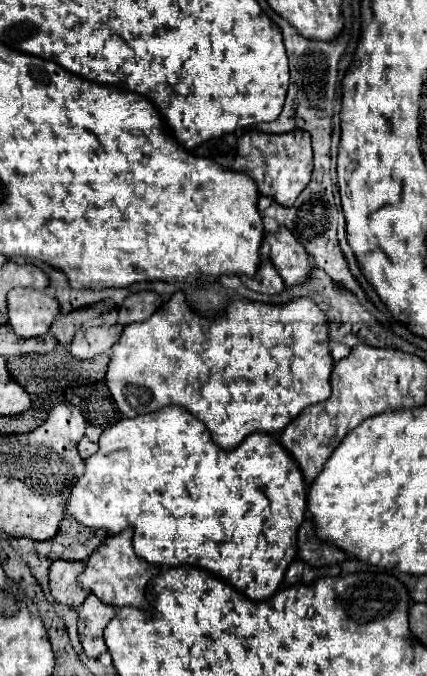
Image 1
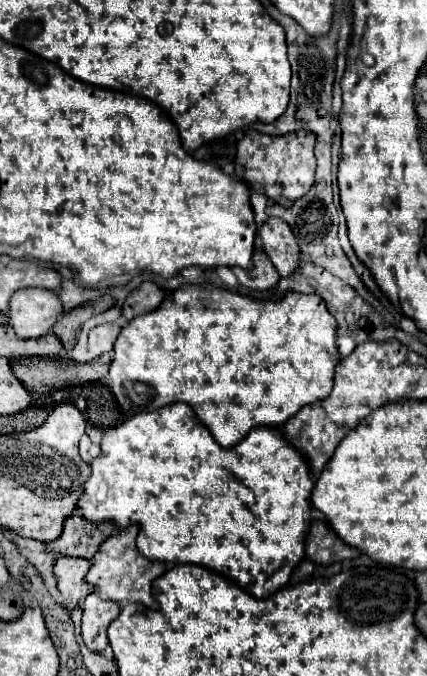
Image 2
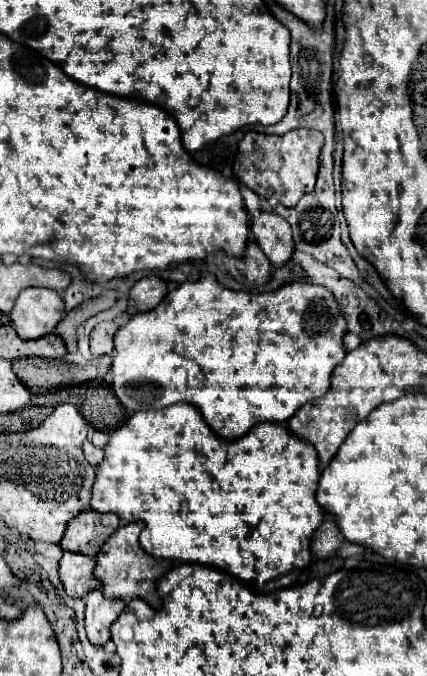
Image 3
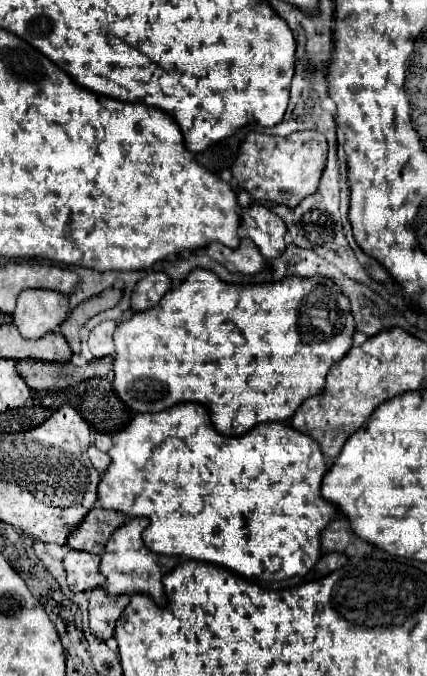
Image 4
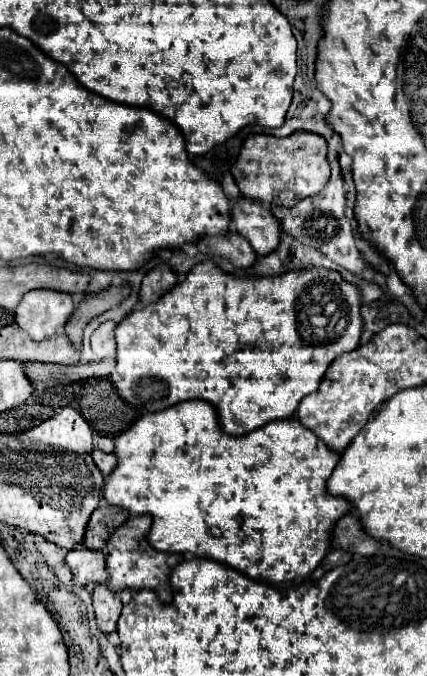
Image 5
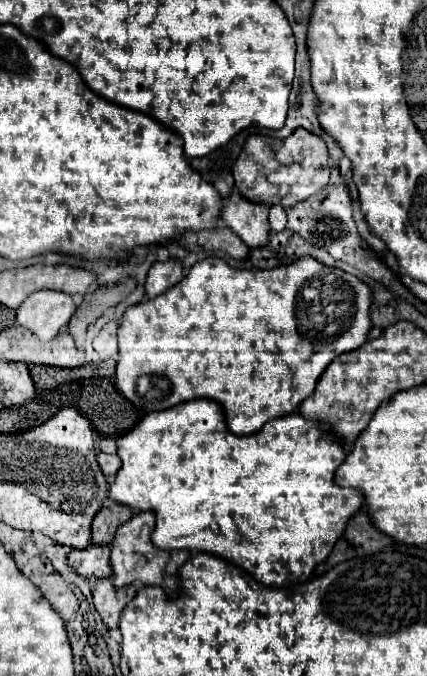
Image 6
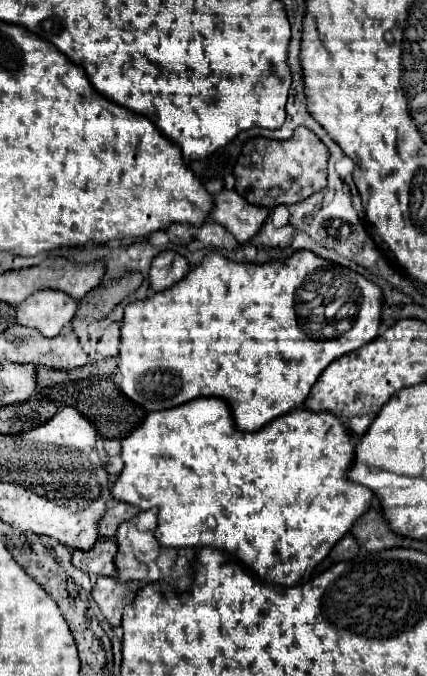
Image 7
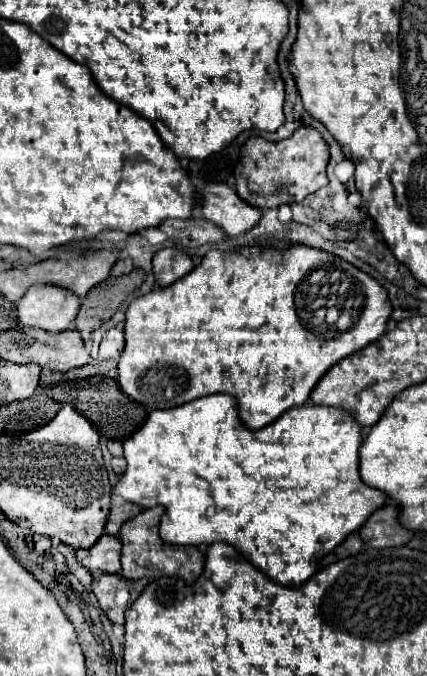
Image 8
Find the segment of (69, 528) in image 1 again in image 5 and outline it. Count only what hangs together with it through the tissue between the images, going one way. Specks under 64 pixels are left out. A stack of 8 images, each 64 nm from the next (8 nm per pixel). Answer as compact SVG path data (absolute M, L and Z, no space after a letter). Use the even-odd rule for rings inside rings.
M110 504L98 506L86 524L86 538L82 546L86 546L88 550L104 550L110 538L110 532L122 526L126 518L128 518L128 512L122 508L114 508Z

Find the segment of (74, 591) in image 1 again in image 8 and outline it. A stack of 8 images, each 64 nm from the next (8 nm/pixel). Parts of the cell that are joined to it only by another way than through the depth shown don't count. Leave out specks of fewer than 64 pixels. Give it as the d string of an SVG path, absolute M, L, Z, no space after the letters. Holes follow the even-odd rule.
M104 534L92 548L76 550L76 560L90 572L116 574L120 572L120 538Z

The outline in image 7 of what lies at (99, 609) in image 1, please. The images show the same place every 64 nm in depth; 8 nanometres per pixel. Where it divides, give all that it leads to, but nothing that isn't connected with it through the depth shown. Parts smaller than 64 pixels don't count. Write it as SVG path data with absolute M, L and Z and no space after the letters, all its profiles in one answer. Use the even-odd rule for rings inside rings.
M98 576L96 584L92 588L92 598L96 600L100 612L110 622L110 626L116 628L116 626L120 626L124 606L136 598L138 590L140 590L138 582L122 584L116 578Z

